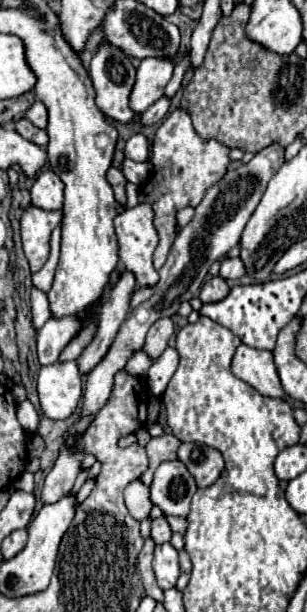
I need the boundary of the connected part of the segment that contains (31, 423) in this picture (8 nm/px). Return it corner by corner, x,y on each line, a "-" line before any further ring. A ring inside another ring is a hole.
23,401
23,403
19,403
19,407
17,407
17,419
19,419
19,423
21,423
27,431
31,431
31,433
37,431
39,415
37,415
37,409
33,407
31,401

